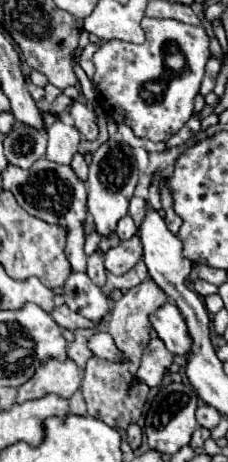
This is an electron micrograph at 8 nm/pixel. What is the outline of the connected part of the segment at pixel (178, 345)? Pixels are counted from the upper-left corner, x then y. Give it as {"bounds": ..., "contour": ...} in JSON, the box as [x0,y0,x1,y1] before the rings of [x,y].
{"bounds":[150,302,192,358],"contour":[[[172,302],[160,306],[158,312],[150,316],[150,320],[152,320],[154,330],[164,340],[166,348],[172,354],[184,356],[184,358],[190,356],[190,352],[192,352],[192,338],[190,338],[186,320],[182,318],[180,310]]]}

